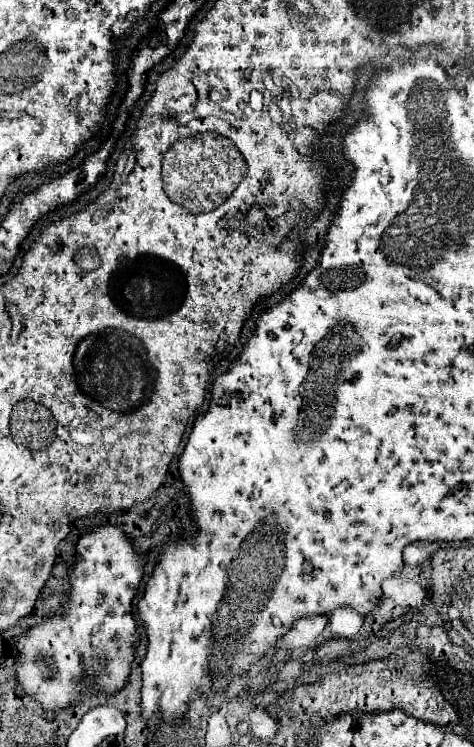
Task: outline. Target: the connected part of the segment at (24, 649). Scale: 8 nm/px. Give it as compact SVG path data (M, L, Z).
M114 526L90 530L78 540L76 550L80 556L70 574L72 592L68 606L62 610L62 616L54 616L52 620L26 630L16 642L16 650L20 654L20 666L16 672L18 680L26 688L26 692L44 706L44 710L66 708L70 706L70 702L78 700L78 676L84 670L86 674L94 676L98 690L104 690L108 694L120 690L130 674L130 662L134 660L134 644L138 642L136 622L132 618L132 598L142 578L144 558L132 550L124 532Z

